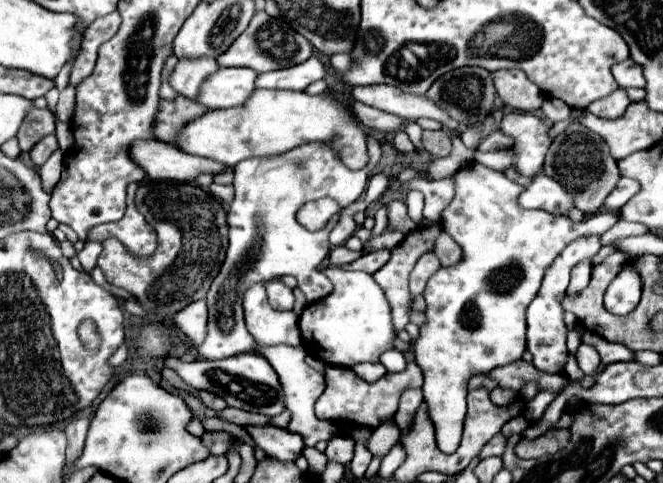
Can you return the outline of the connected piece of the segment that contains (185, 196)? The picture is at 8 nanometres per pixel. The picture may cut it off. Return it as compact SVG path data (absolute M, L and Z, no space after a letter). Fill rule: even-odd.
M147 180L141 182L135 194L135 206L143 212L145 220L157 230L159 248L151 258L135 258L125 247L115 240L107 238L103 242L103 252L97 260L97 266L105 272L109 284L119 286L133 294L147 314L157 314L169 318L175 312L183 310L191 302L205 298L211 282L219 274L219 268L225 260L227 250L227 216L221 202L215 202L211 194L193 184L165 182L165 180ZM185 234L185 270L171 270L173 262L183 250Z

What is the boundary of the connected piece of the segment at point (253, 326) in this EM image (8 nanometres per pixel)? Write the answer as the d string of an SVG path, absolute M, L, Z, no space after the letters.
M253 284L245 298L243 298L243 308L245 308L245 322L253 338L265 346L273 344L289 344L289 346L299 346L301 334L299 334L299 324L297 324L297 314L291 312L279 312L273 310L267 302L265 286Z

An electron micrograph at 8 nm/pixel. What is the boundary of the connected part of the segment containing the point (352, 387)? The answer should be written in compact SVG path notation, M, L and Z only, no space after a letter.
M415 362L407 364L407 370L395 372L395 374L385 374L377 382L369 384L361 380L351 368L341 368L341 366L329 366L325 372L327 388L317 400L317 416L331 420L331 422L347 422L353 426L367 426L367 428L377 428L381 422L391 420L397 412L399 406L399 396L407 388L421 388L423 384L423 372Z

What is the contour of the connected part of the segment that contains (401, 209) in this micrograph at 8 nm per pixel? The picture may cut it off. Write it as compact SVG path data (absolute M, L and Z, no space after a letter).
M391 202L389 204L389 220L395 226L395 230L399 230L403 234L409 234L411 230L417 228L417 224L413 220L409 220L407 206L403 202L399 202L399 204L397 202Z

